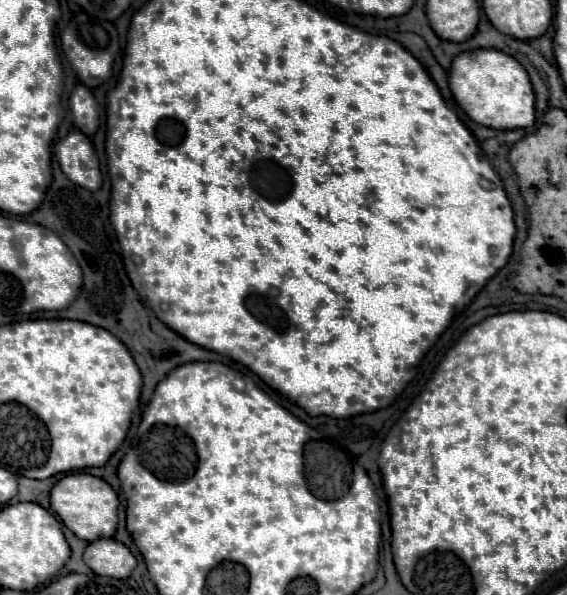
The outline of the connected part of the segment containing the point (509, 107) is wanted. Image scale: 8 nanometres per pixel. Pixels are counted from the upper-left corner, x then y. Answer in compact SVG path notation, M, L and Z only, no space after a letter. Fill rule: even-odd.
M475 49L453 59L449 87L461 109L479 125L491 129L525 129L535 123L535 95L527 71L497 49Z

